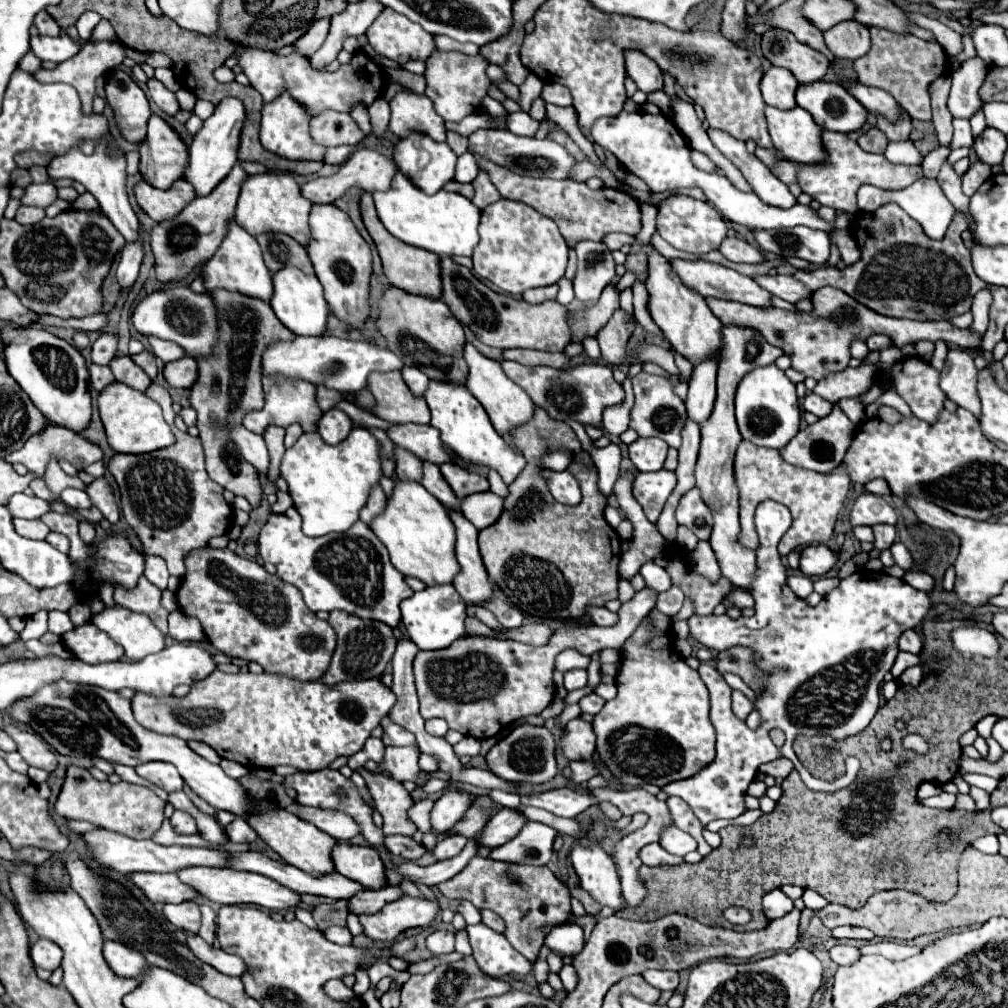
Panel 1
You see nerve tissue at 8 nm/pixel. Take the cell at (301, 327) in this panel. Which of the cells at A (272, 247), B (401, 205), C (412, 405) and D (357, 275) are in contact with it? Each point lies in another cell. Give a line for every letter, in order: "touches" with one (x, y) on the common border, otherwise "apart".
A: touches (295, 268)
B: apart
C: apart
D: touches (323, 293)

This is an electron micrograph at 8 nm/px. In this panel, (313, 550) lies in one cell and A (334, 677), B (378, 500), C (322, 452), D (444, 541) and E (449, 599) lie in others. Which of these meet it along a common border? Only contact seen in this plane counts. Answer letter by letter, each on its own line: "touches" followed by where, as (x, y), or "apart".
A: touches (363, 617)
B: touches (364, 522)
C: touches (321, 535)
D: touches (387, 551)
E: touches (400, 604)

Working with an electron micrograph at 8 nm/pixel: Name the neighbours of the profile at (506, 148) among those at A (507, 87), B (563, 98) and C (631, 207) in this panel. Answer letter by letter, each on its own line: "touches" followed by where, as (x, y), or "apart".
A: apart
B: apart
C: touches (518, 173)

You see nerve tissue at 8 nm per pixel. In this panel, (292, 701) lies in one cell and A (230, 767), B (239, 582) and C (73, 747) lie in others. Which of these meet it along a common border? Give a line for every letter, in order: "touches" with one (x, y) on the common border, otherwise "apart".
A: touches (237, 762)
B: touches (291, 677)
C: touches (151, 729)

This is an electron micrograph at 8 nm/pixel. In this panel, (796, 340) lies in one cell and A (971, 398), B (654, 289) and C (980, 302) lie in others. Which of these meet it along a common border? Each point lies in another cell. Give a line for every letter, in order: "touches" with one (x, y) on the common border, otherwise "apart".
A: touches (962, 348)
B: touches (712, 312)
C: touches (975, 332)

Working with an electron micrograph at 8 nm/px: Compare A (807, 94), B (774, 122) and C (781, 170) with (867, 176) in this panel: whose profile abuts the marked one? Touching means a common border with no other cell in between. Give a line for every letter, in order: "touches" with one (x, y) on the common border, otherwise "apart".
A: touches (835, 131)
B: touches (824, 151)
C: touches (796, 172)

